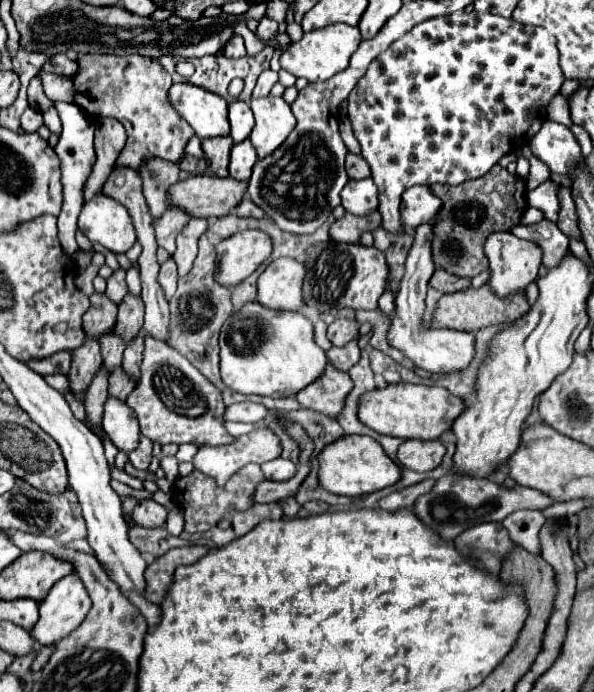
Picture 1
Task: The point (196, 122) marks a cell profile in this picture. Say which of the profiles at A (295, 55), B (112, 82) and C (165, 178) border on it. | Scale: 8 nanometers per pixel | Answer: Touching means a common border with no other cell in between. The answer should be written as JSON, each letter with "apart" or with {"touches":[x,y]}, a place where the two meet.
{"A":"apart","B":{"touches":[179,112]},"C":"apart"}

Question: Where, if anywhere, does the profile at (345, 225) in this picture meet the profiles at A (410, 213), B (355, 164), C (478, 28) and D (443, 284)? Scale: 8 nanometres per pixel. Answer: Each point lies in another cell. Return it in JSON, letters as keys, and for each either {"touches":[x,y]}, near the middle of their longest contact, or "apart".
{"A":"apart","B":"apart","C":{"touches":[379,216]},"D":"apart"}

